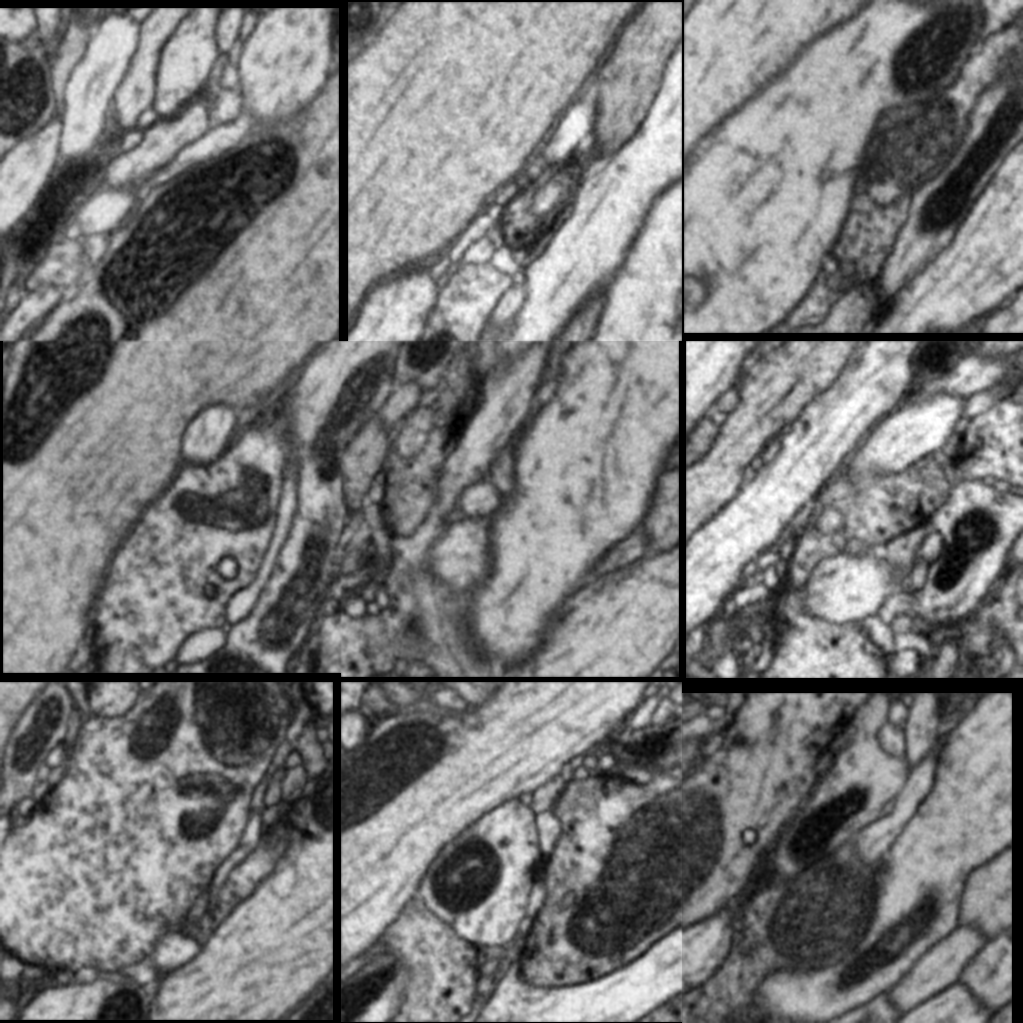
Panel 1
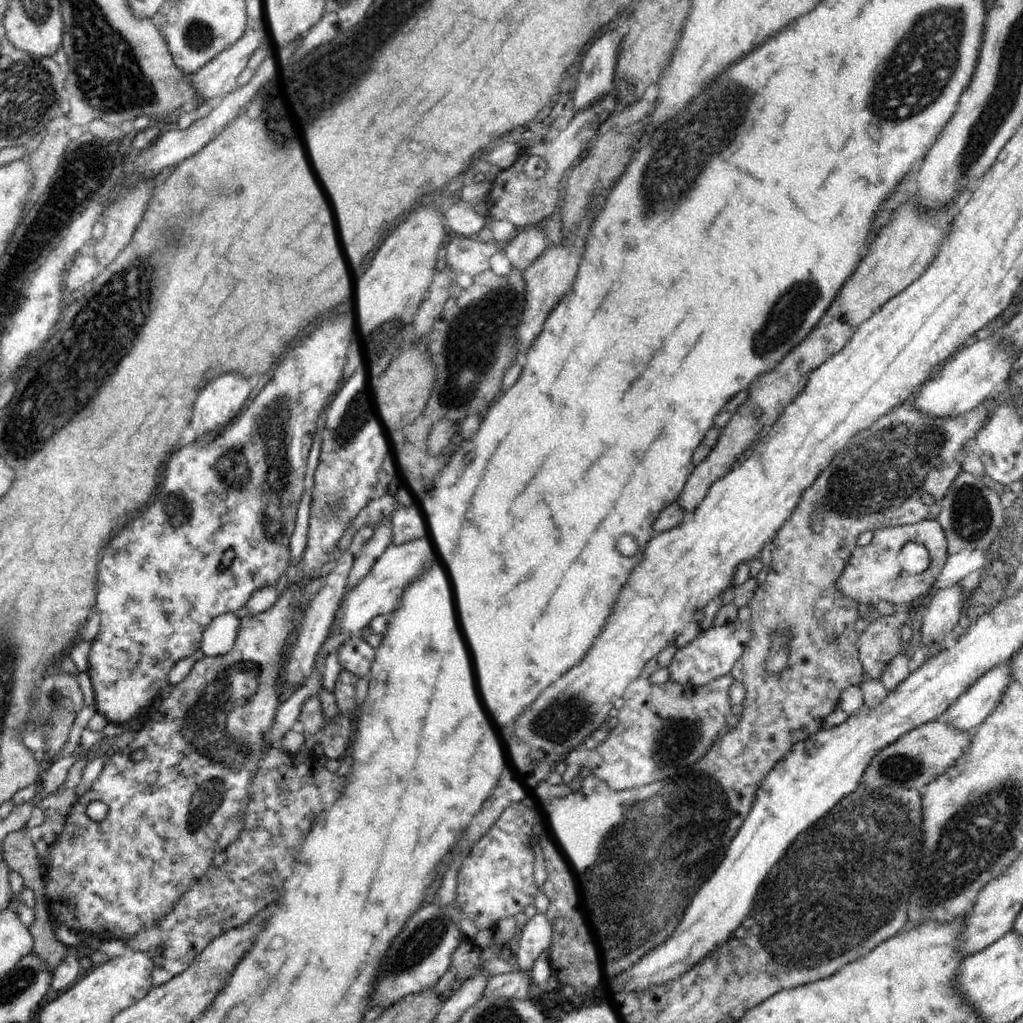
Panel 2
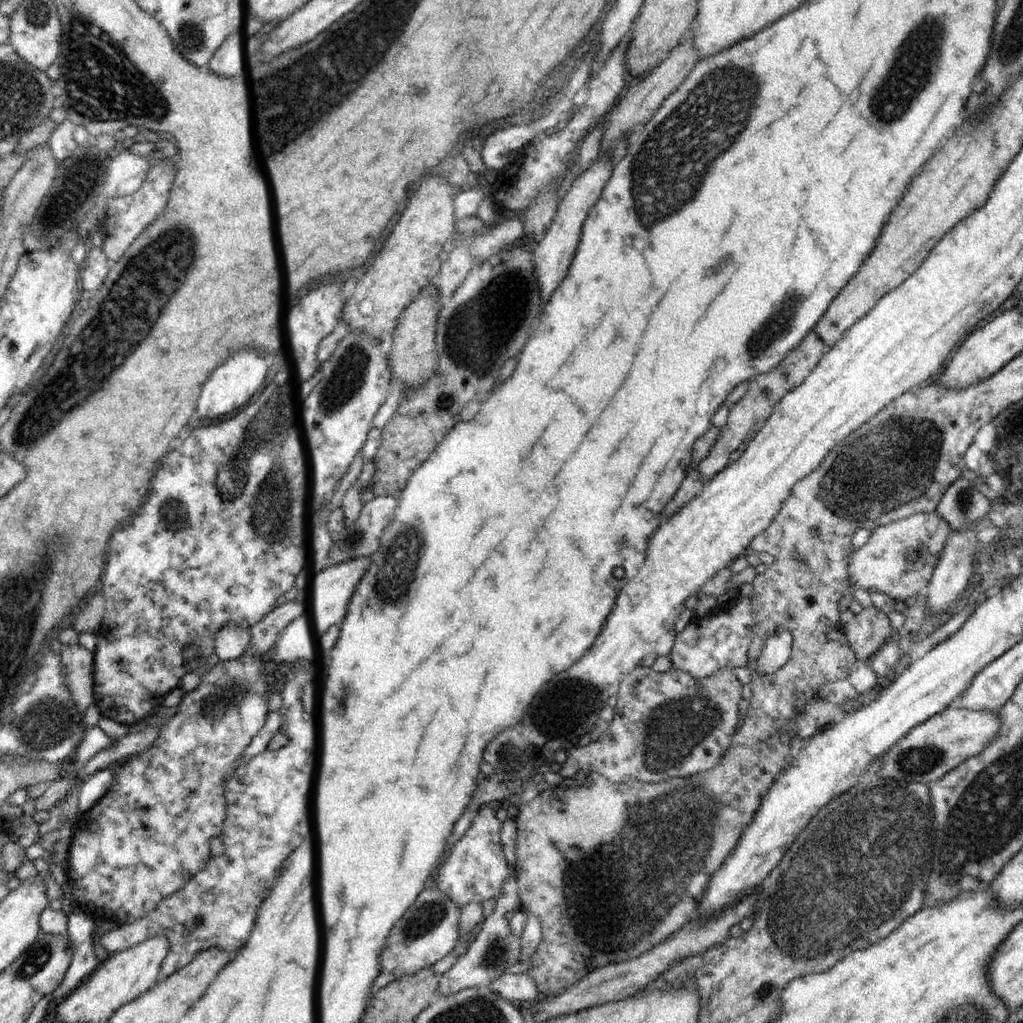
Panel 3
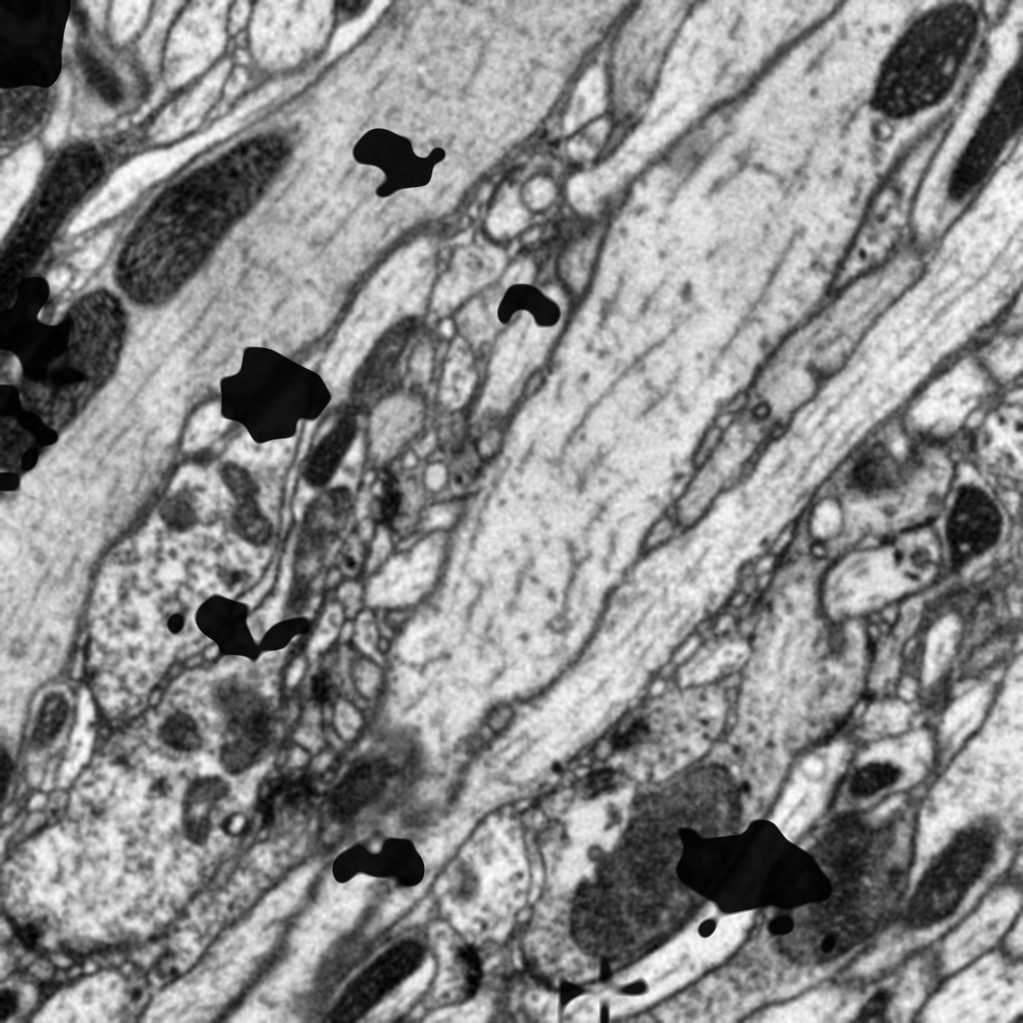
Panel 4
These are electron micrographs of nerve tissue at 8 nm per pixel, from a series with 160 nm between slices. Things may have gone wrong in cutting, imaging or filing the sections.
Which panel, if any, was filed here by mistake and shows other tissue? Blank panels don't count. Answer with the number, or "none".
none

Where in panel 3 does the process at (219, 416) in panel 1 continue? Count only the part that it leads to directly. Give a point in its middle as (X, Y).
(241, 377)

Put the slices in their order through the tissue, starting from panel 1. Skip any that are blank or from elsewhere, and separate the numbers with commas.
1, 4, 2, 3

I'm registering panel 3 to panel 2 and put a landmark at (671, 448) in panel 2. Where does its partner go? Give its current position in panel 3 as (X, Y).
(671, 447)

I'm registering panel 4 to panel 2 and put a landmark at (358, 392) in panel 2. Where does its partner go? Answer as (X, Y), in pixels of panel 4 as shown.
(343, 397)

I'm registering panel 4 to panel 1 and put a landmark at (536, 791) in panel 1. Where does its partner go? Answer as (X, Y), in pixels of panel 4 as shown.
(537, 793)

